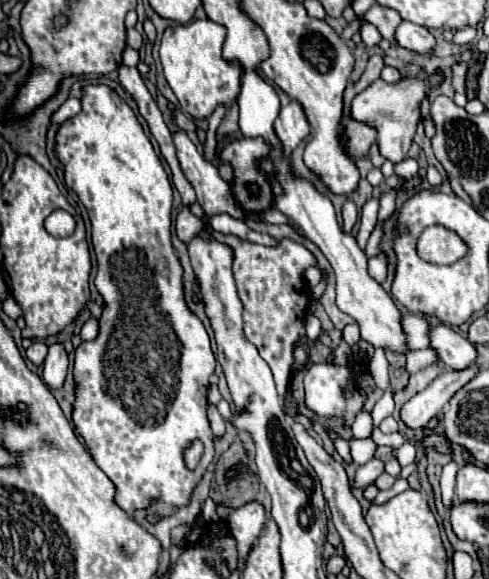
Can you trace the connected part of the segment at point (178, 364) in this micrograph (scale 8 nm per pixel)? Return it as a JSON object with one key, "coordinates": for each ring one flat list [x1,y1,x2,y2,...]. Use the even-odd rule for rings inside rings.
{"coordinates":[[87,85,83,89,83,111,71,119,67,119,59,133,57,133,57,147,55,153,59,157,59,161,65,165,65,183,67,187,71,187,79,201,83,203,83,207,89,213,91,219,91,241,95,247,95,257,97,257,97,277,95,277,95,287,103,297,103,313,99,317,99,335,93,341,85,341,75,349,75,365,73,365,73,377,75,377,75,403,73,403,73,425,77,435,83,437,89,455,93,457,93,461,97,463,97,467,111,479,111,483,115,485,115,503,127,511,133,513,137,509,147,509,151,505,151,501,163,501,165,505,177,509,177,507,185,507,189,505,191,493,197,487,197,483,201,481,207,465,211,463,215,451,213,451,213,433,209,427,209,419,207,419,207,387,209,387,209,375,213,375,215,371,215,357,209,345,209,335,203,327,203,323,199,321,199,317,187,307,185,303,185,295,183,295,183,267,175,255,175,249,171,245,171,201,173,201,173,191,171,191,171,183,169,177,151,145,151,141,147,139,147,135,143,133,143,127,139,125,133,109,107,85],[193,439,201,439,205,445,205,453,197,465,195,471,189,471,183,463,183,449,193,441]]}

